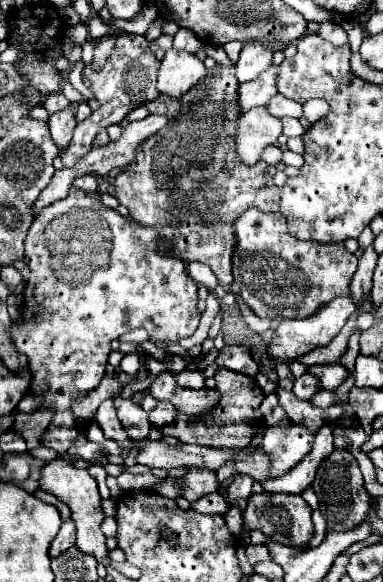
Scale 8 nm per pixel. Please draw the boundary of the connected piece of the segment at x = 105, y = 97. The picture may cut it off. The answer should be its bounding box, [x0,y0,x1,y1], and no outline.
[62,31,160,167]

